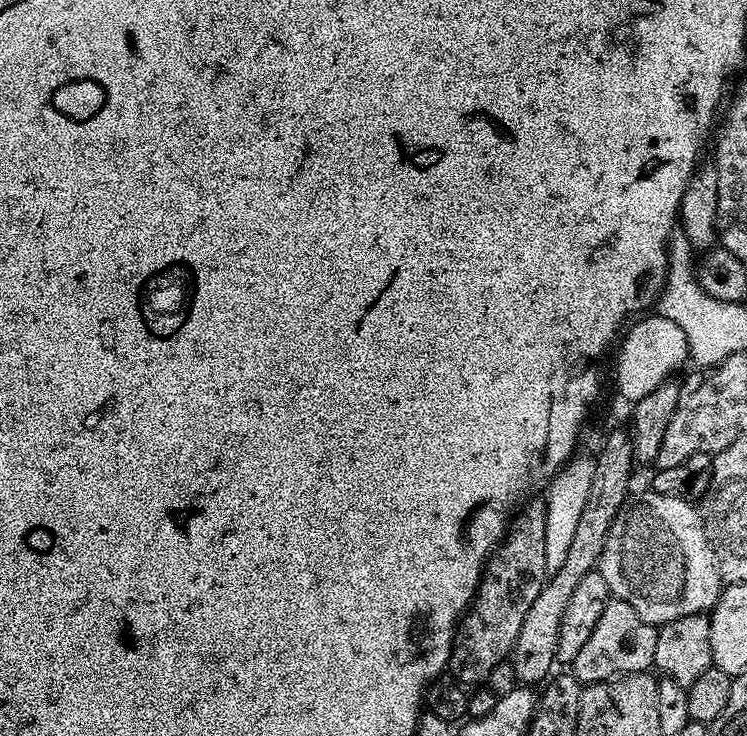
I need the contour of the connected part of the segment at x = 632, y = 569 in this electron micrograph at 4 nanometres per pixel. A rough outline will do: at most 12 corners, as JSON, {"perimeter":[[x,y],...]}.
{"perimeter":[[629,495],[598,570],[657,626],[722,587],[693,501]]}

